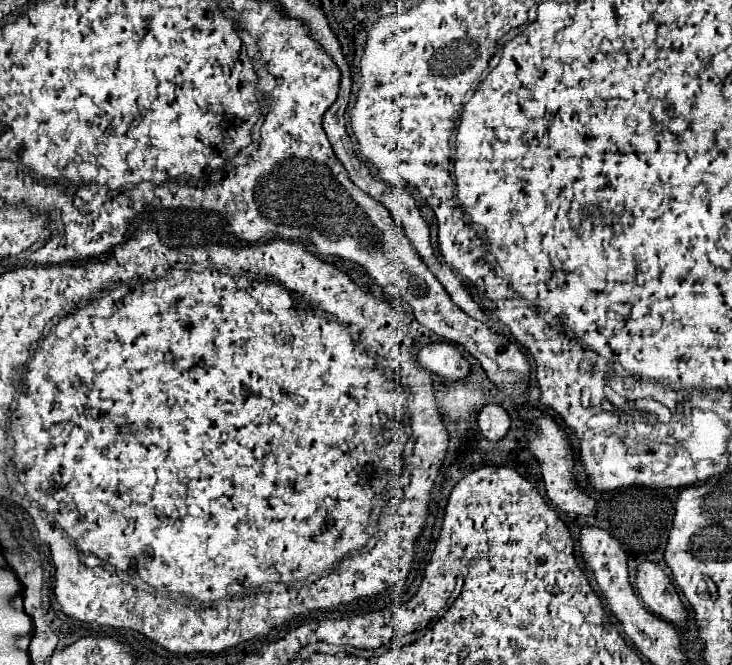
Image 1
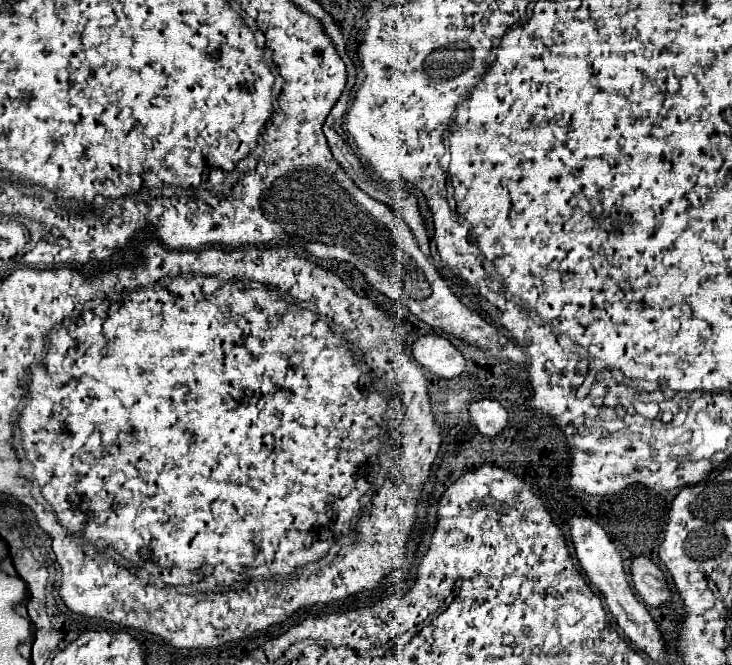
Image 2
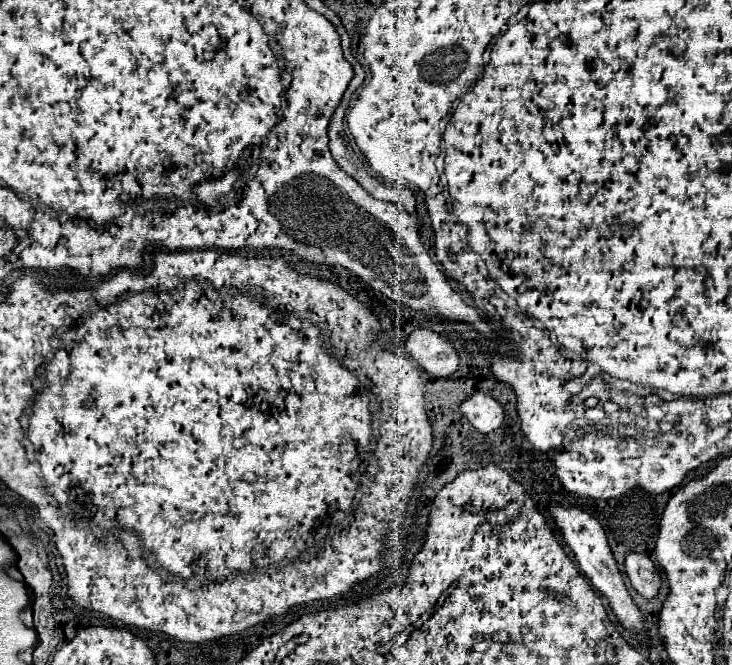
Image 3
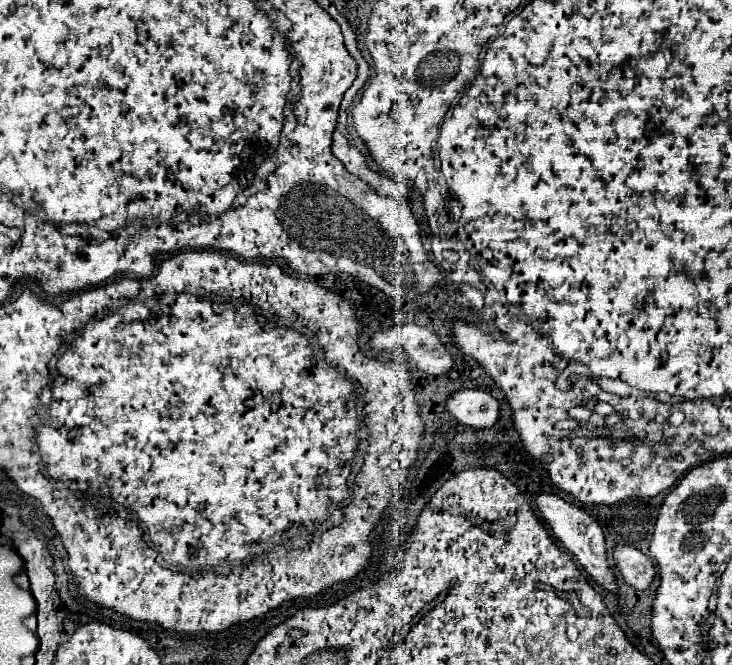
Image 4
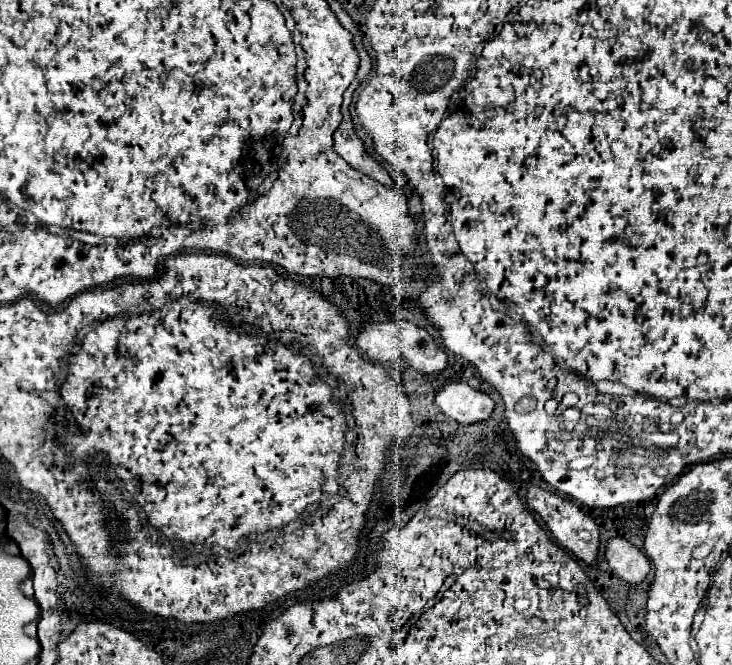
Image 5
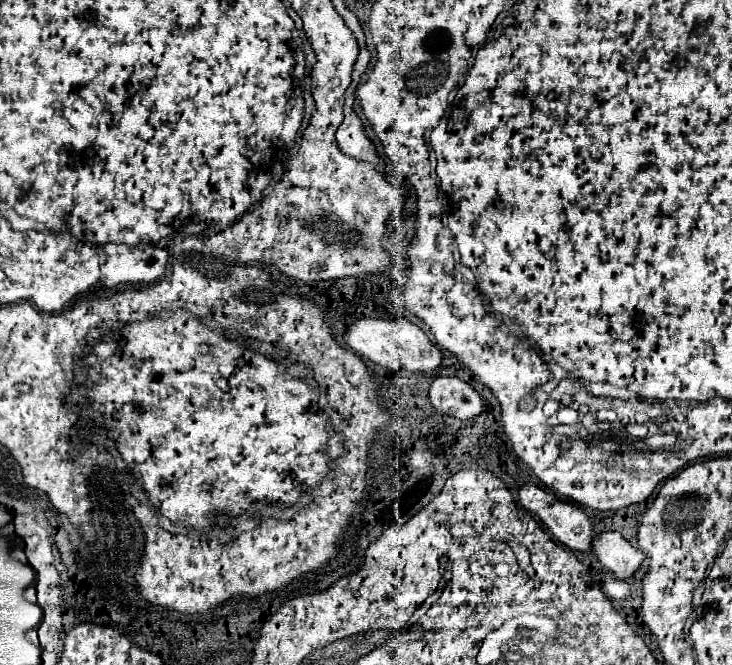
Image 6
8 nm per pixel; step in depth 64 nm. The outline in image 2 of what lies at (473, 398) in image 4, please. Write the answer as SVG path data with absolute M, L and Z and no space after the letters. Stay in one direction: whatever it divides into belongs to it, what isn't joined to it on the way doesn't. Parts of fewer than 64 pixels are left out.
M490 398L472 402L468 406L468 414L476 424L476 428L486 436L496 436L506 426L506 418L508 418L506 410L496 400Z

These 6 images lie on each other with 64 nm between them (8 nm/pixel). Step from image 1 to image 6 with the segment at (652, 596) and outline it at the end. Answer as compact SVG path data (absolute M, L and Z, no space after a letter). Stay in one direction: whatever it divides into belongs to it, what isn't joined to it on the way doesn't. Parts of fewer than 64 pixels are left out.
M602 532L592 538L592 554L600 560L600 564L616 574L616 578L630 578L642 564L644 554L630 546L620 532Z

